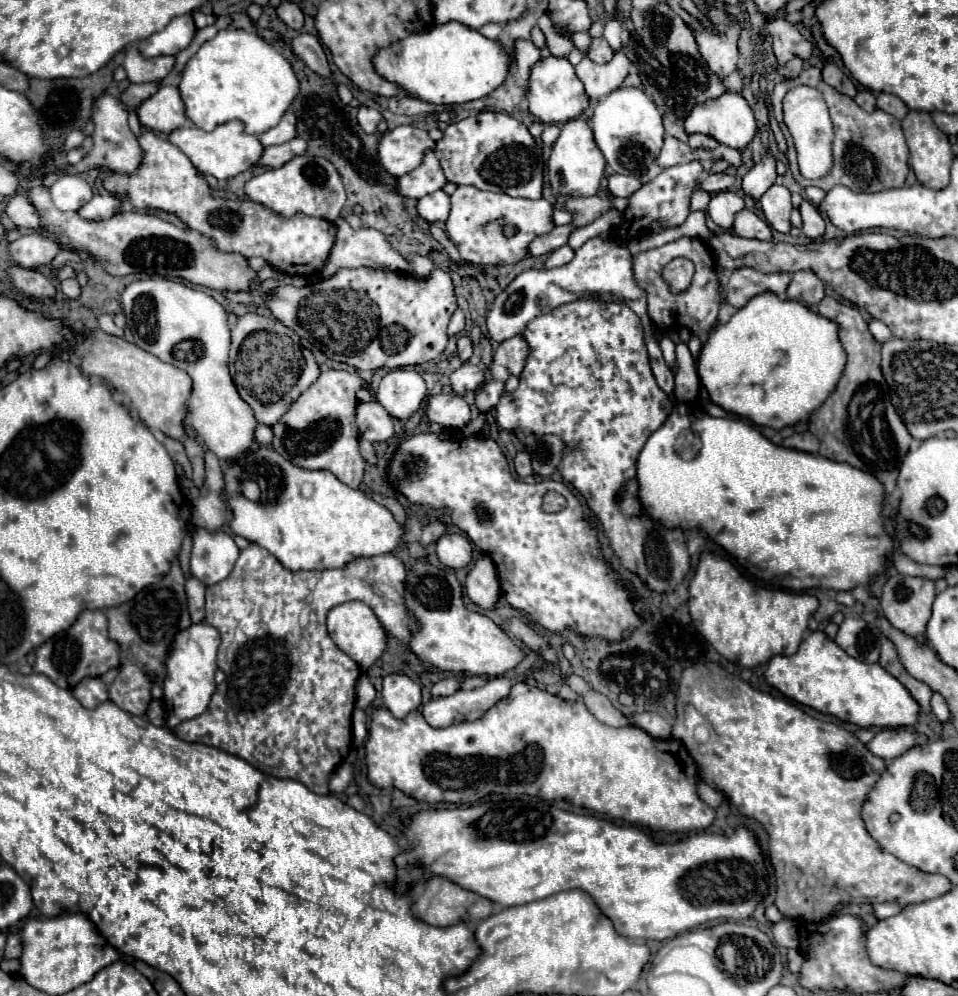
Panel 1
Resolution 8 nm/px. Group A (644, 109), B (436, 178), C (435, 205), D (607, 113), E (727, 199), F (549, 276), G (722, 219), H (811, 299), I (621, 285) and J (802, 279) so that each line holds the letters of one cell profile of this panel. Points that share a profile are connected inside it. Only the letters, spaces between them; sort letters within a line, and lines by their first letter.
A D
B
C
E G
F I
H J

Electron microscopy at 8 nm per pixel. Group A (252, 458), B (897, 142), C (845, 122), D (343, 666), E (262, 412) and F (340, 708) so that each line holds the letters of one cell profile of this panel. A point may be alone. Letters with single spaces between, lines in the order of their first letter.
A
B C
D F
E

